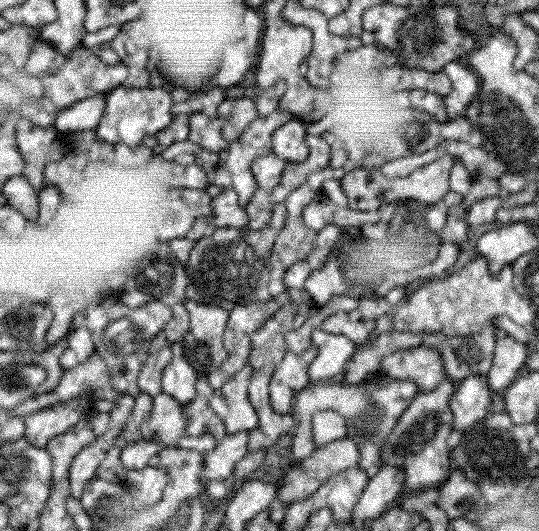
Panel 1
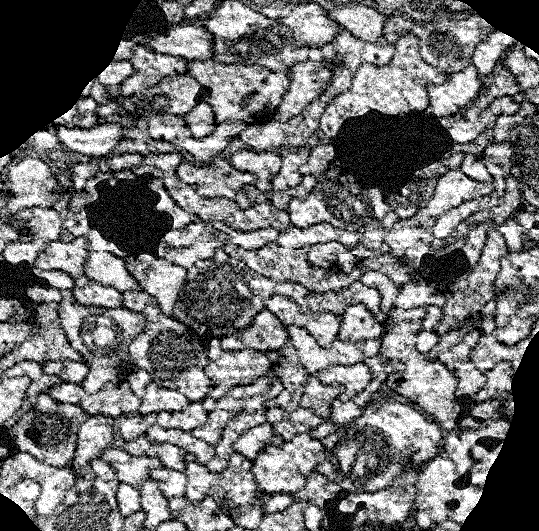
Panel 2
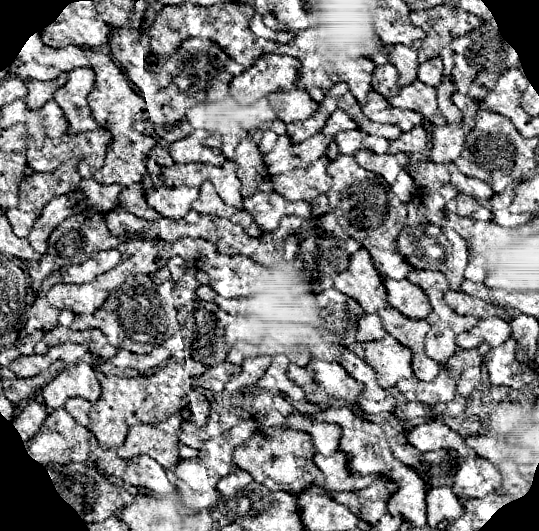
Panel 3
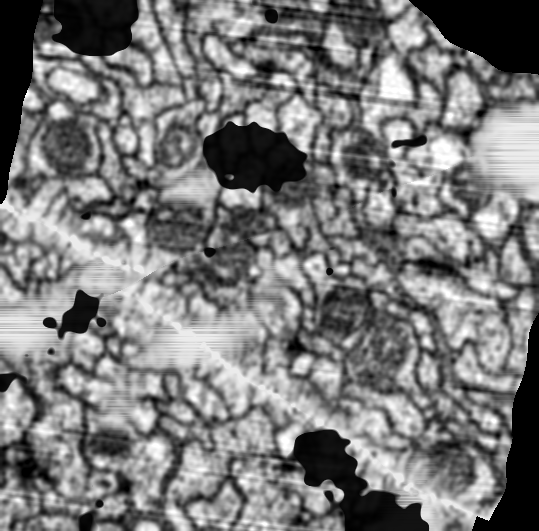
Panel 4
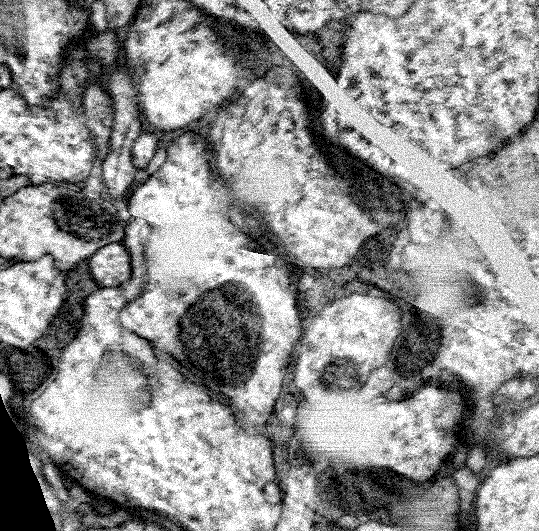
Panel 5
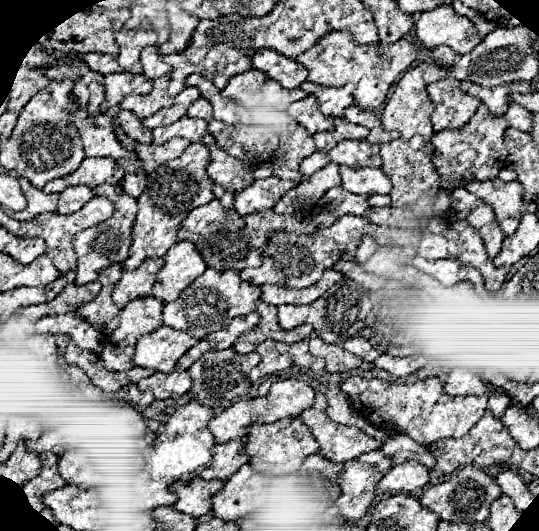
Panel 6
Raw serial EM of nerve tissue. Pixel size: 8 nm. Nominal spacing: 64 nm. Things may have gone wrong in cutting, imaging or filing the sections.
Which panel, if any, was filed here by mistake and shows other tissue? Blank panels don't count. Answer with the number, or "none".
5

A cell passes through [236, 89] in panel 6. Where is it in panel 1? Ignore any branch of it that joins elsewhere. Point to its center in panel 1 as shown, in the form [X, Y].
[126, 157]

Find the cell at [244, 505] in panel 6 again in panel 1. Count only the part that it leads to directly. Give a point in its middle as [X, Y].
[379, 492]

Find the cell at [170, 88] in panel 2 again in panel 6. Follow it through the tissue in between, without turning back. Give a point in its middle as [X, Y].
[228, 459]

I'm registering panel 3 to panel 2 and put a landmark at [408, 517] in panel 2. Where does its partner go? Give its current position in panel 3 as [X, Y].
[162, 1]

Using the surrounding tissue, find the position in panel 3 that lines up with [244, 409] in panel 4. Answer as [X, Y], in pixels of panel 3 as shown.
[147, 175]

